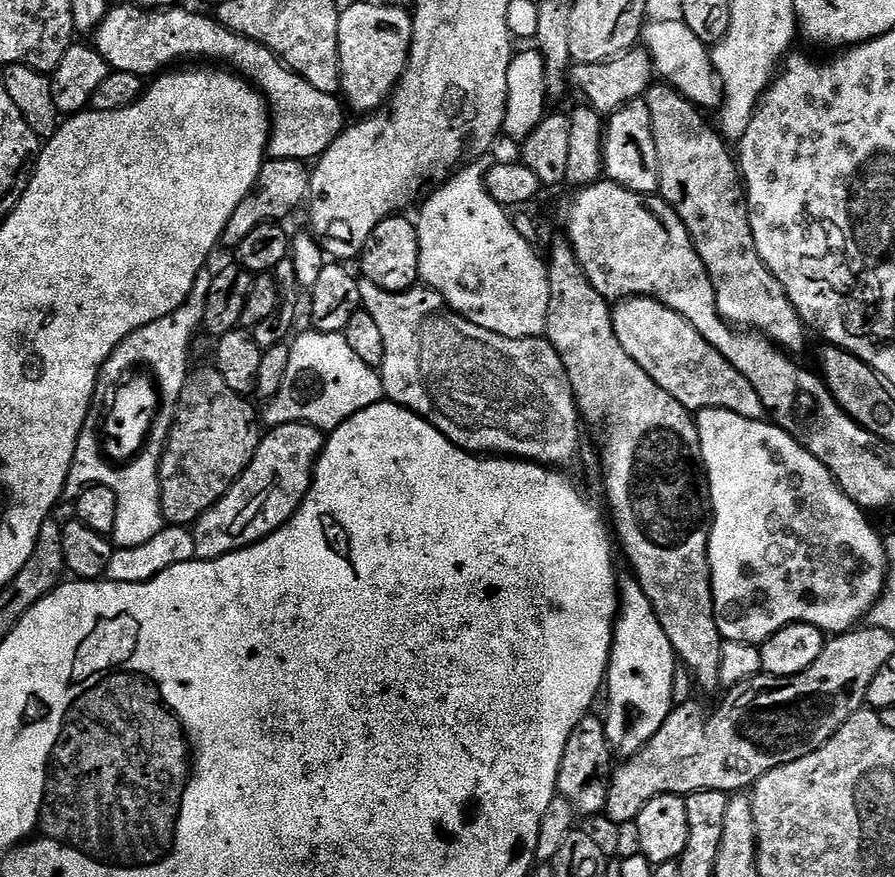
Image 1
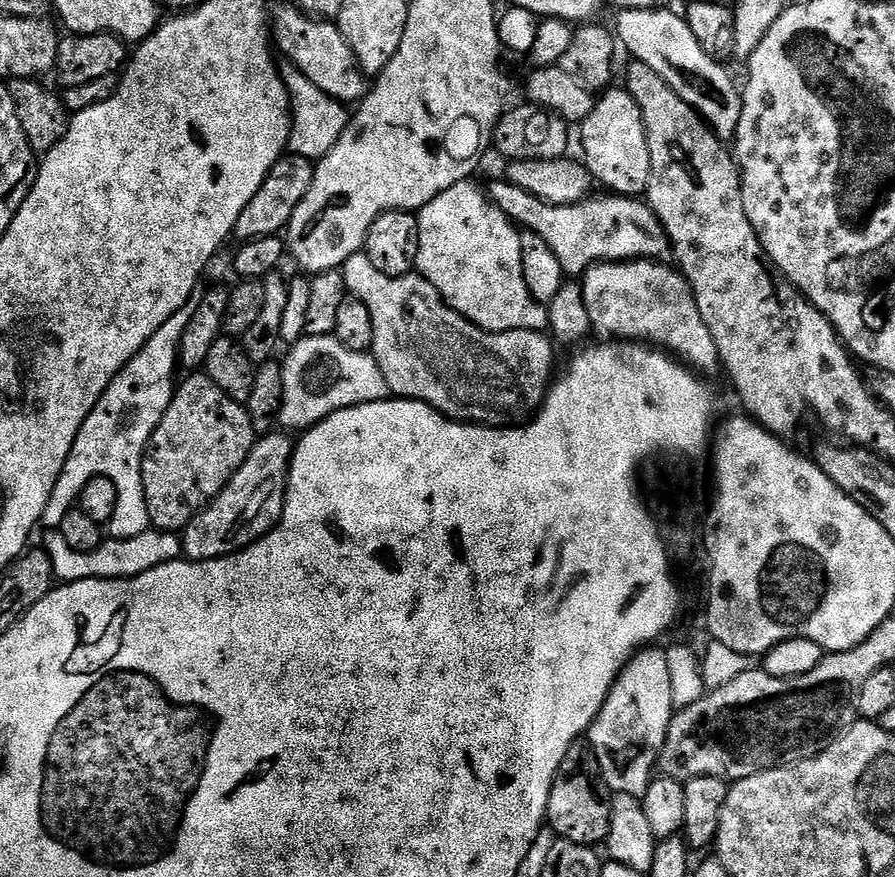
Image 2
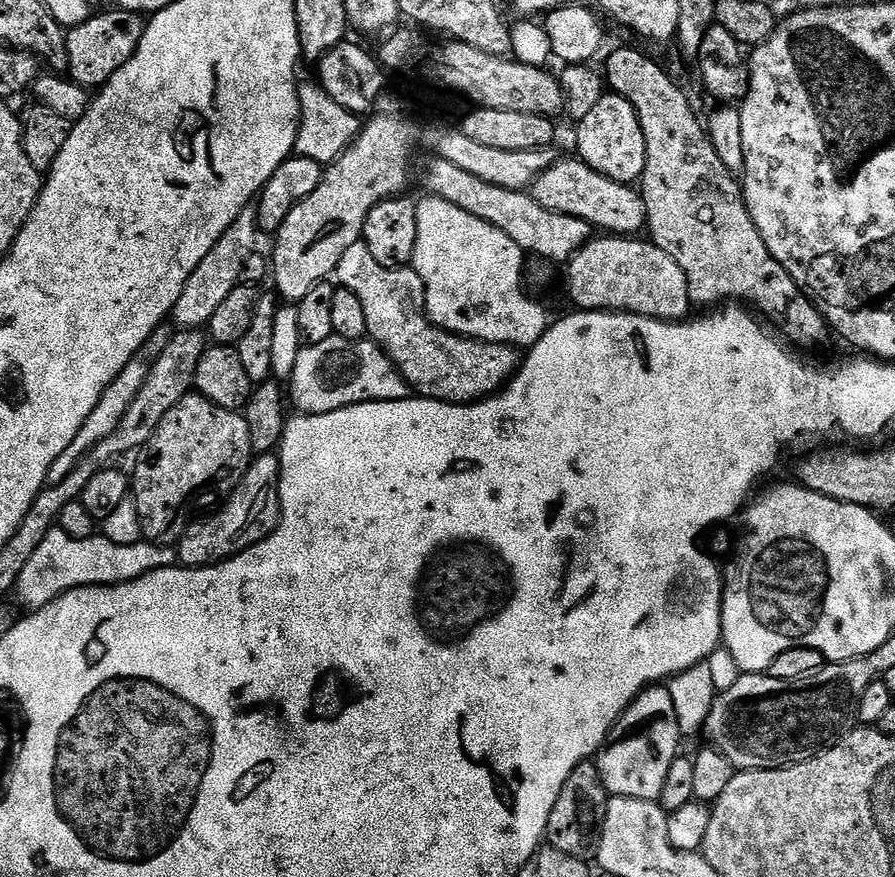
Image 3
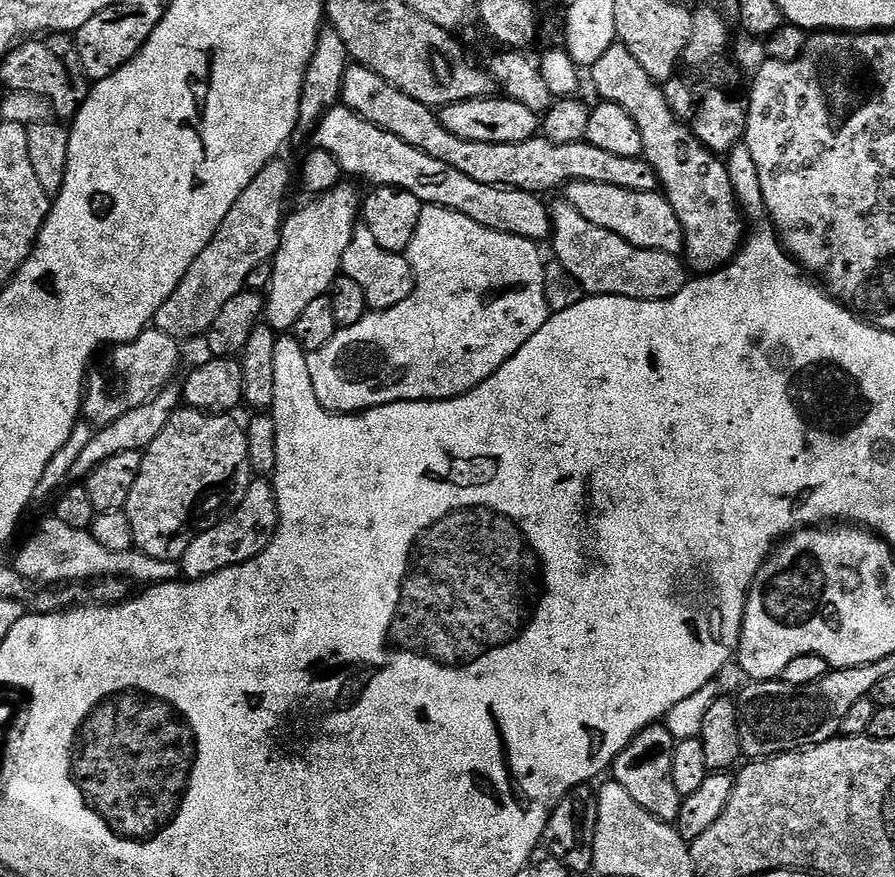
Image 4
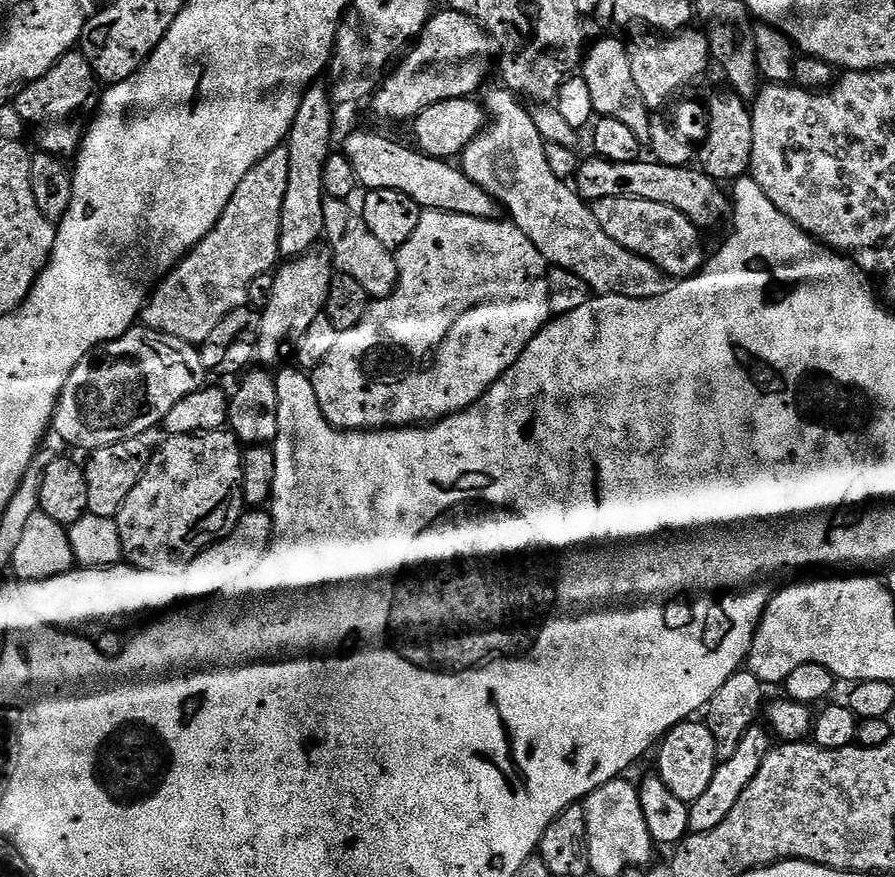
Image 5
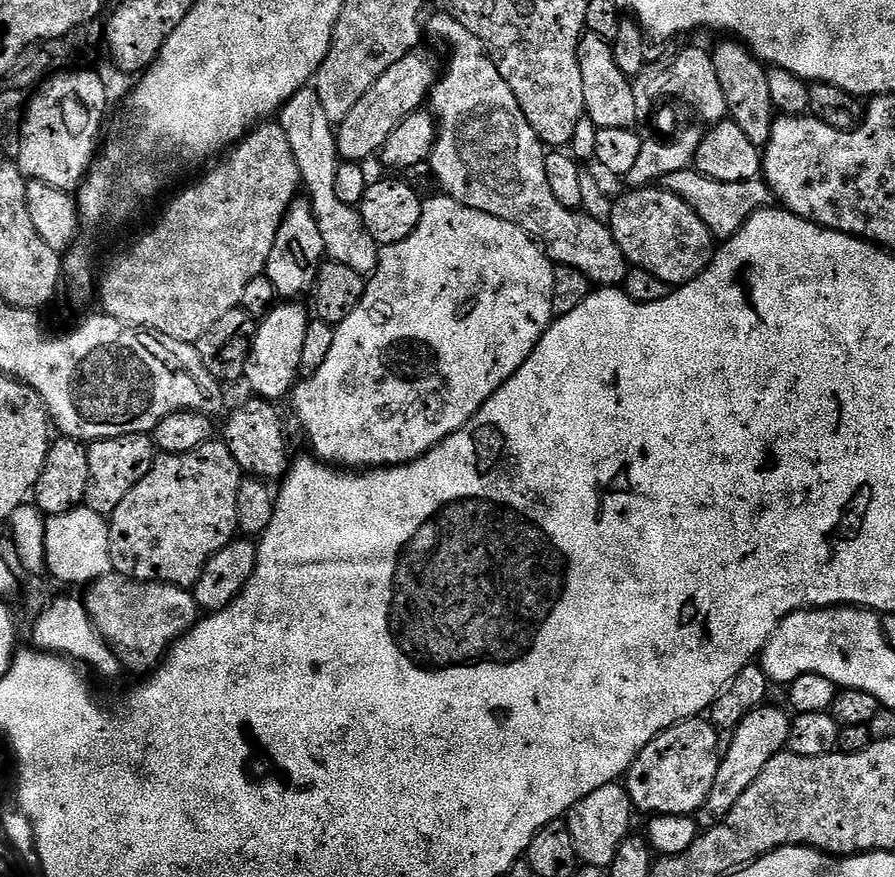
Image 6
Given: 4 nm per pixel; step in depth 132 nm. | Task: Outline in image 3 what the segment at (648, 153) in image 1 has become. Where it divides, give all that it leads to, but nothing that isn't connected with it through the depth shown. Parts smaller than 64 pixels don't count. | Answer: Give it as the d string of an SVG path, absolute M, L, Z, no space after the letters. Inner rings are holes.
M605 94L576 125L576 148L579 159L598 174L619 184L635 185L646 170L646 138L642 134L636 108L626 98Z

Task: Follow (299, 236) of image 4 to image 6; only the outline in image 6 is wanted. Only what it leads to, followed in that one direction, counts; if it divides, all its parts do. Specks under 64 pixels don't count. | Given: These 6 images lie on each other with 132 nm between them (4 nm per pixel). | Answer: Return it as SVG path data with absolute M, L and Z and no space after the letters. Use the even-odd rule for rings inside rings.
M280 302L259 321L256 334L250 345L250 360L245 363L243 379L262 400L280 402L295 389L300 376L302 346L306 346L306 330L310 323L310 312L300 302Z

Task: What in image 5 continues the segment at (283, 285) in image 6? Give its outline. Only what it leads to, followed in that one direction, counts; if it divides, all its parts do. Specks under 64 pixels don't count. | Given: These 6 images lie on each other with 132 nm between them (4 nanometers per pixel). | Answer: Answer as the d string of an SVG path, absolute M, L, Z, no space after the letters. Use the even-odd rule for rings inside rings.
M320 82L313 83L311 86L305 88L304 97L301 98L300 105L298 106L298 114L294 118L291 130L288 131L286 147L290 154L290 178L286 182L286 196L283 198L282 218L279 222L279 248L281 255L286 258L295 258L304 255L304 253L309 251L315 245L313 243L318 238L321 239L323 237L325 222L324 201L326 199L324 194L324 164L328 161L328 157L330 155L330 149L328 149L328 147L332 144L332 108L334 109L334 101L331 91L329 91L327 87L323 88L323 86L320 85Z

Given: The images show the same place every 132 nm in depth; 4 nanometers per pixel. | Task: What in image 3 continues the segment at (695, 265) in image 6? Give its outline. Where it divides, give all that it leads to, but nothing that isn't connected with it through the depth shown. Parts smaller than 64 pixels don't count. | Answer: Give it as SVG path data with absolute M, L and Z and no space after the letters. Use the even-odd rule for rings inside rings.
M579 158L557 159L555 164L551 164L532 183L530 195L542 206L546 206L546 210L582 218L592 225L593 229L603 230L608 234L619 234L625 238L643 233L648 222L643 195L635 187L619 184L598 174Z

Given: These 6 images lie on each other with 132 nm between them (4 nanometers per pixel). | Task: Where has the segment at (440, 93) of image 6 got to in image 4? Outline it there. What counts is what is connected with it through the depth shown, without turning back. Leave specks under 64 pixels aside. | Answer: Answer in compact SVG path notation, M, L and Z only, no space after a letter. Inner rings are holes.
M566 202L552 204L550 245L556 251L555 263L561 264L590 296L625 296L635 300L674 298L690 279L689 269L680 256L662 250L646 250L618 238L594 222L586 222L582 214Z

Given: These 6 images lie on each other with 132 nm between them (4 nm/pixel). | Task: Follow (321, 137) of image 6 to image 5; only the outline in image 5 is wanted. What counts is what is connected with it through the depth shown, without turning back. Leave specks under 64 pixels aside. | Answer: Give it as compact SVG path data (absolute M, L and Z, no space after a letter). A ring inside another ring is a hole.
M348 200L324 201L324 233L326 241L332 247L330 259L337 273L354 278L362 290L366 290L369 297L383 298L389 296L396 288L396 281L400 279L400 271L396 265L396 257L366 226L363 215L351 208Z

